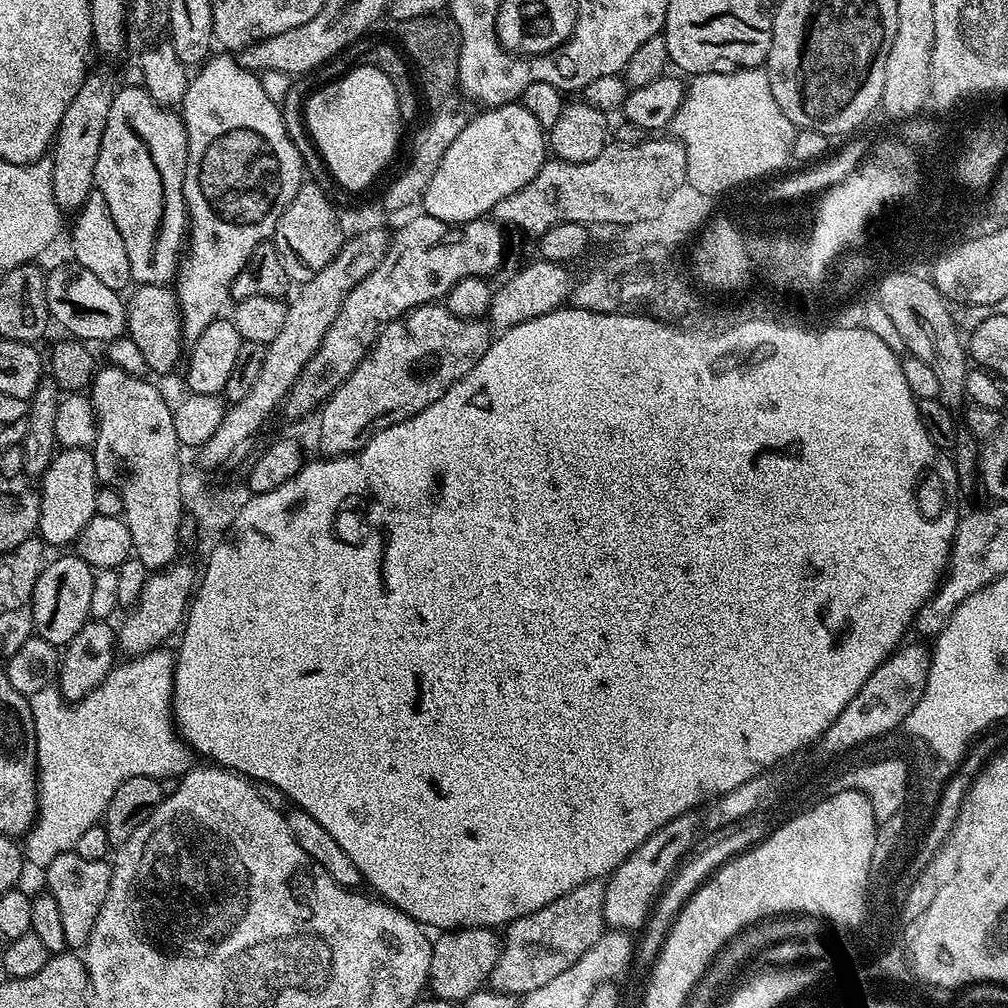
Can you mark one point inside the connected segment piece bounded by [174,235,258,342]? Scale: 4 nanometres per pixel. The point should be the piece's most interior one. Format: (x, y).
(204, 284)

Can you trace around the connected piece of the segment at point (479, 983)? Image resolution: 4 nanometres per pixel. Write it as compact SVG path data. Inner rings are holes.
M457 928L437 935L432 945L428 988L437 1000L463 1002L489 983L500 957L501 937L491 928Z

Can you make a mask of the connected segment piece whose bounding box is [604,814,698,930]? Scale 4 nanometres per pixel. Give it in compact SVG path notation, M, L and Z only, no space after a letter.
M685 814L666 822L666 826L650 834L650 838L646 838L646 842L642 842L642 846L638 846L634 854L630 854L630 858L623 860L607 877L604 884L604 922L609 929L616 930L616 922L620 922L620 930L645 927L658 897L673 879L678 865L689 855L688 847L696 840L698 820L694 817Z

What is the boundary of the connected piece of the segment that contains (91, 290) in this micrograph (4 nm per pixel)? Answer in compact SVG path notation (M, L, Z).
M69 262L47 273L46 294L51 319L56 320L77 341L102 340L109 342L125 335L128 326L126 300L121 293L110 290L90 270Z

